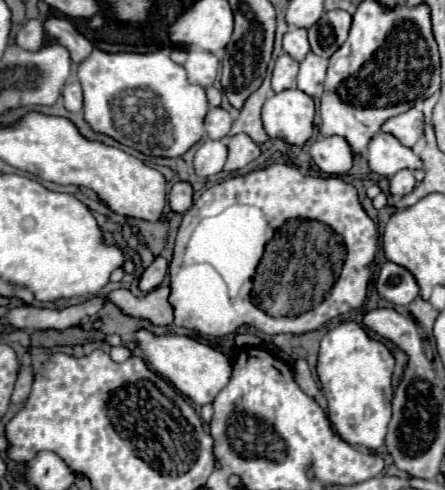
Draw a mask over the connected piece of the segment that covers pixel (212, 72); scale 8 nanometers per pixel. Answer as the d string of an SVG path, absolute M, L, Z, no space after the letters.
M194 49L188 53L184 69L188 71L188 79L192 83L198 83L202 87L210 87L216 79L216 73L218 73L218 59L208 51Z

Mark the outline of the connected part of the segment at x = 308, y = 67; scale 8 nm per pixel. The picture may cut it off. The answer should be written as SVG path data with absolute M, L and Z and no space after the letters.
M308 53L304 61L300 61L300 73L298 73L298 89L312 97L322 95L324 79L326 79L326 69L328 69L328 59L320 57L316 53Z

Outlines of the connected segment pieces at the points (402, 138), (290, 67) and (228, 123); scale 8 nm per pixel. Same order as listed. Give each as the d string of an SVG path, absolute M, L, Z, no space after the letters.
M410 109L406 113L400 113L396 117L390 117L382 125L382 133L392 133L402 145L412 147L416 139L424 133L424 115L418 109Z
M286 53L280 55L272 73L272 89L280 93L284 89L296 87L296 73L298 73L298 61L288 57Z
M214 107L208 111L206 121L204 121L204 129L206 129L206 137L208 139L222 139L230 133L232 127L232 117L228 111L224 111L222 107Z

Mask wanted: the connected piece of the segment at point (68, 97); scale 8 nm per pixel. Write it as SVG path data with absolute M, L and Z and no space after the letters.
M78 81L66 83L62 89L62 97L68 111L82 111L82 87Z

